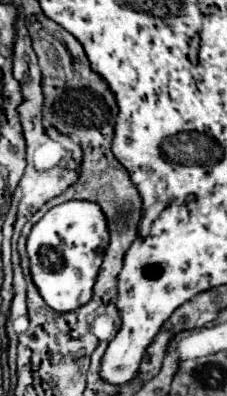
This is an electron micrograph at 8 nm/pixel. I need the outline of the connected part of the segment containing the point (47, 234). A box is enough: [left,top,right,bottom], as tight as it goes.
[26,201,108,313]

